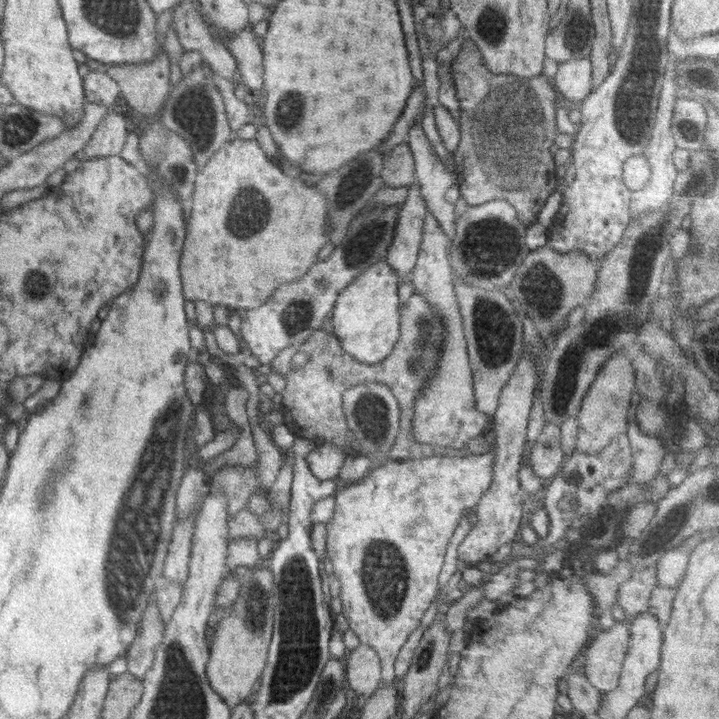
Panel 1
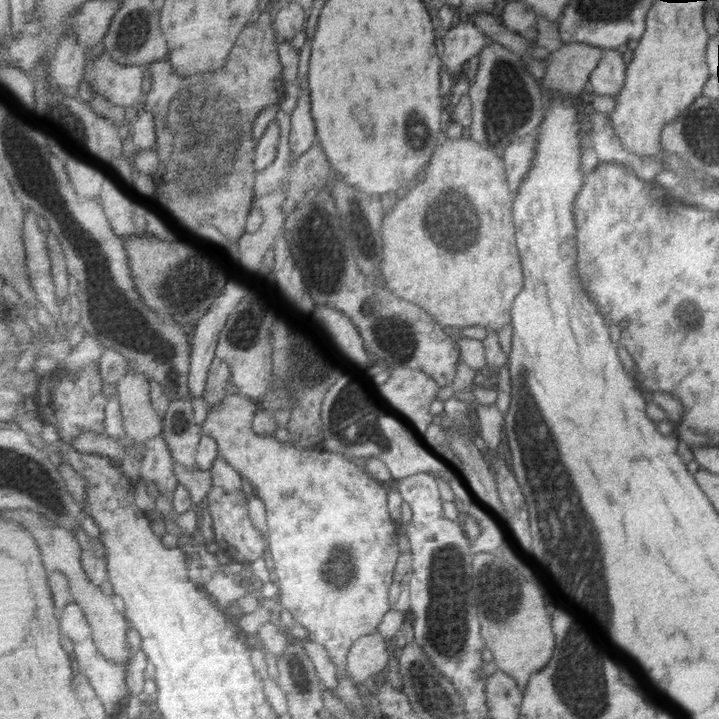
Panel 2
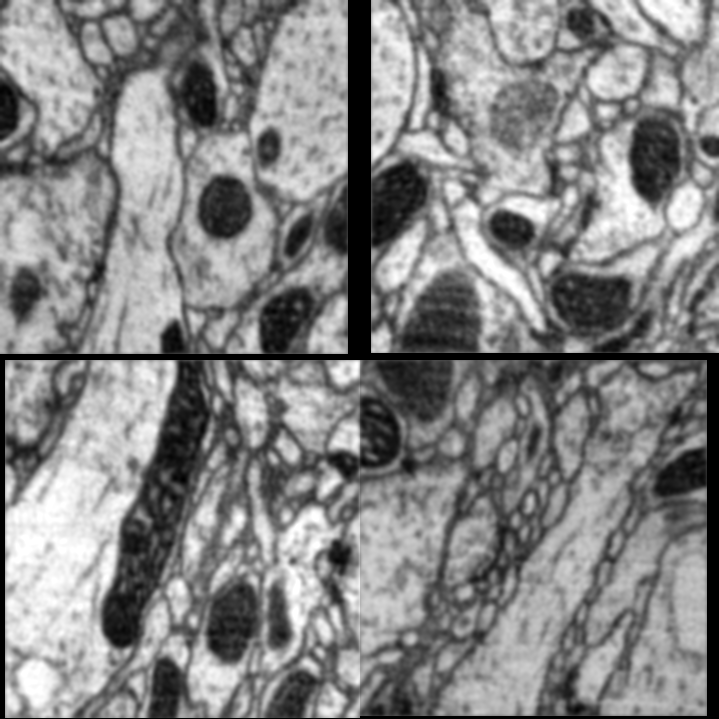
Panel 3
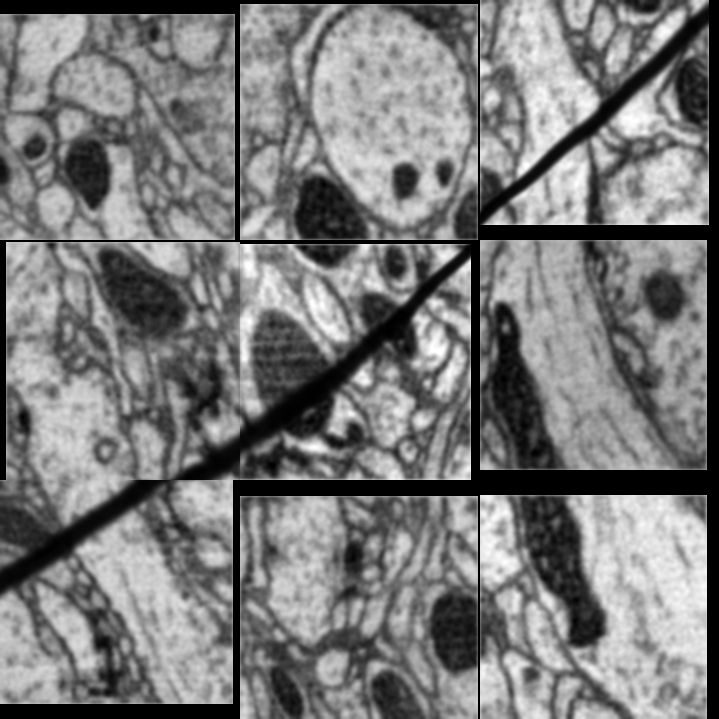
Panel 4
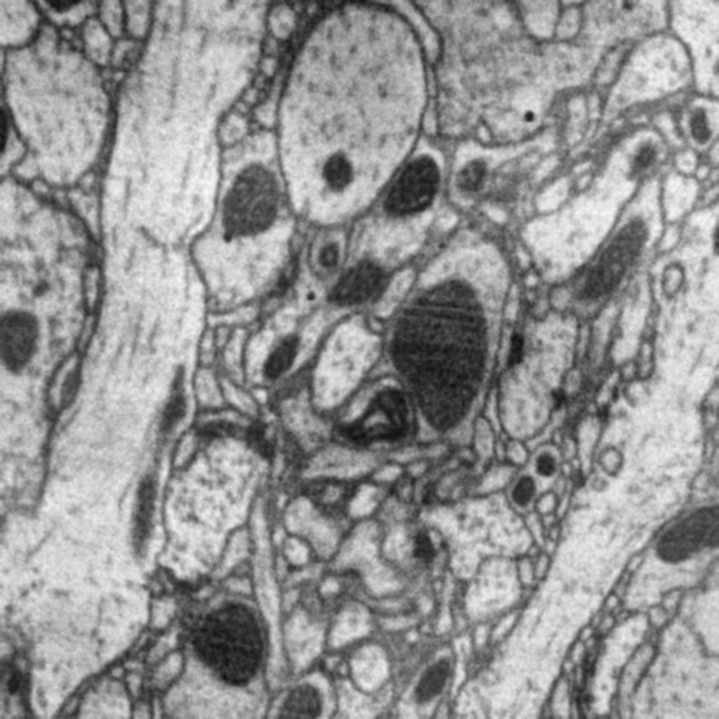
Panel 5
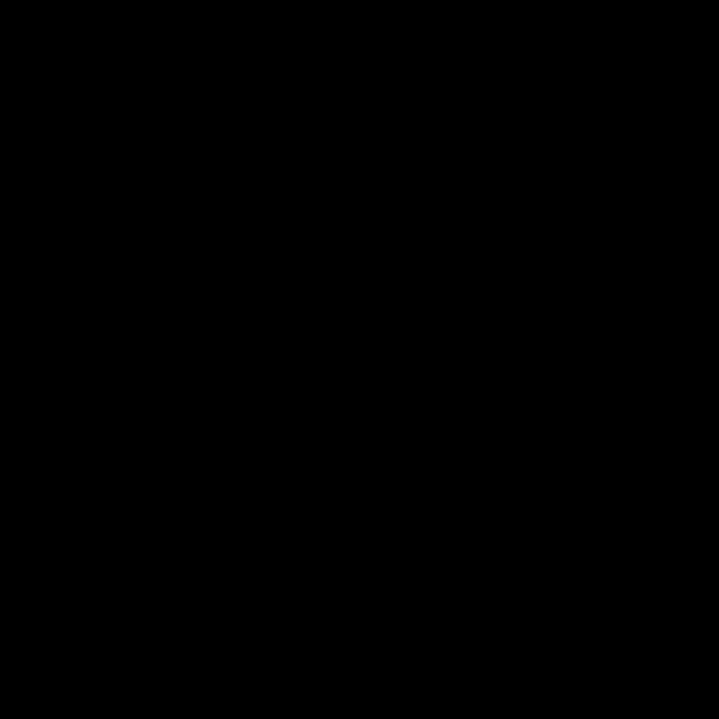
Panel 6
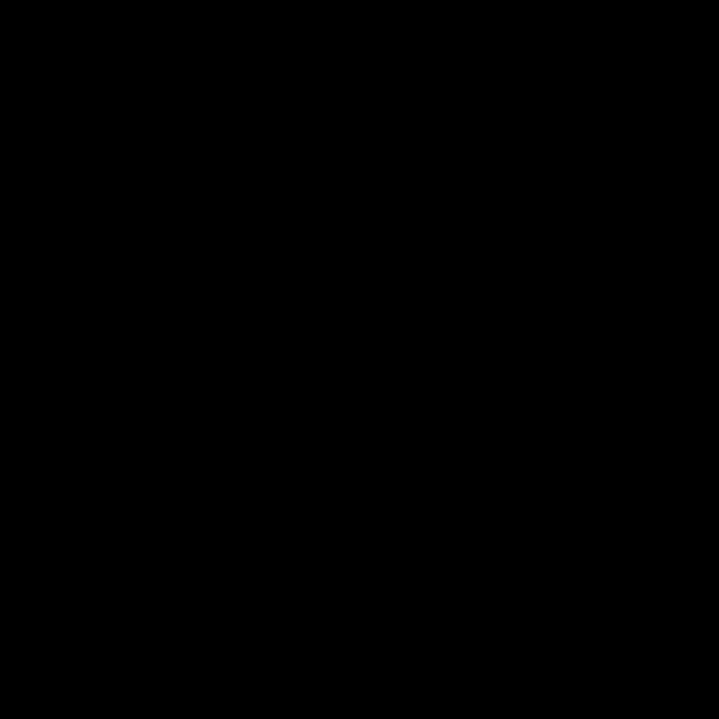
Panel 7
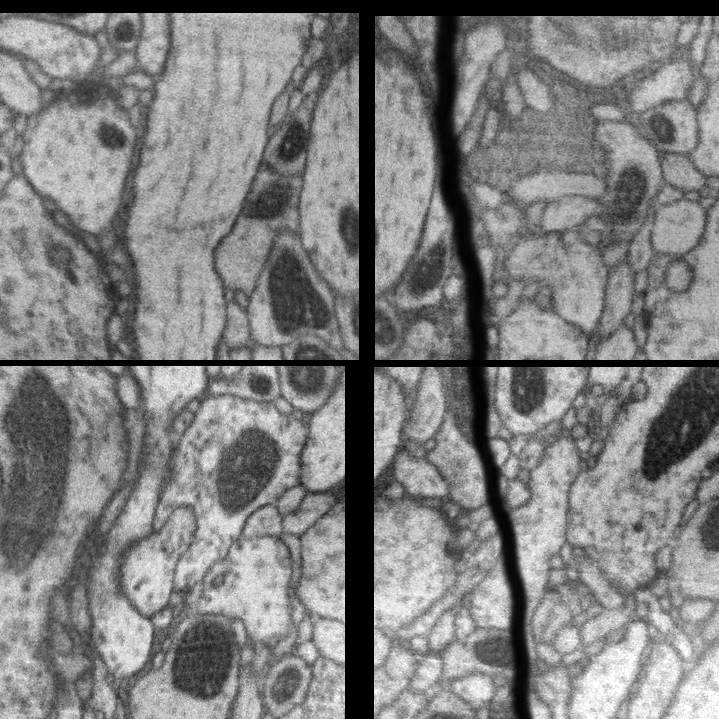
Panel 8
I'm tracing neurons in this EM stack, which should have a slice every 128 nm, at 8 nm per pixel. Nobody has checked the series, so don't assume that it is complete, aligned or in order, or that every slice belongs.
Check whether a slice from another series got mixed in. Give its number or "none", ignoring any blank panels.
none

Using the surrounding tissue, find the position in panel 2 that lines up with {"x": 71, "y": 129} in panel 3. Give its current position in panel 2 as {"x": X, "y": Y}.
{"x": 632, "y": 159}

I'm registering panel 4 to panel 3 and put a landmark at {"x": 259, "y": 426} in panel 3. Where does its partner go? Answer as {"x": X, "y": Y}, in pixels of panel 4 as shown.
{"x": 442, "y": 413}

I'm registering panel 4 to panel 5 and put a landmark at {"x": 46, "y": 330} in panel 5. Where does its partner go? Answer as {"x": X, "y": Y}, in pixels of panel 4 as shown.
{"x": 637, "y": 296}

